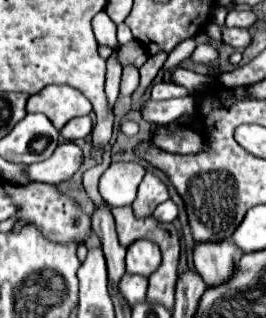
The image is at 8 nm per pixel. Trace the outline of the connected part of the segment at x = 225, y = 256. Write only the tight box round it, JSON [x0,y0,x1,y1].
[193,240,239,286]

